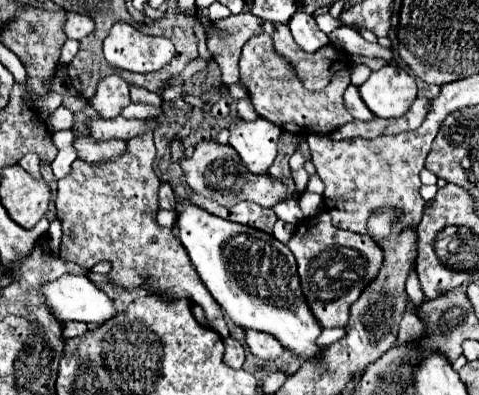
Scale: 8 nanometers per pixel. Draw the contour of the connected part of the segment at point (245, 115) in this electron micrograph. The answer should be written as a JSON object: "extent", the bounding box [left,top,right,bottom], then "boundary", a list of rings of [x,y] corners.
{"extent":[237,97,259,121],"boundary":[[[245,97],[245,99],[241,99],[239,103],[237,103],[237,109],[239,109],[239,117],[241,119],[245,119],[245,121],[255,121],[259,115],[257,115],[257,111],[253,109],[253,103],[251,103],[251,99],[249,97]]]}

